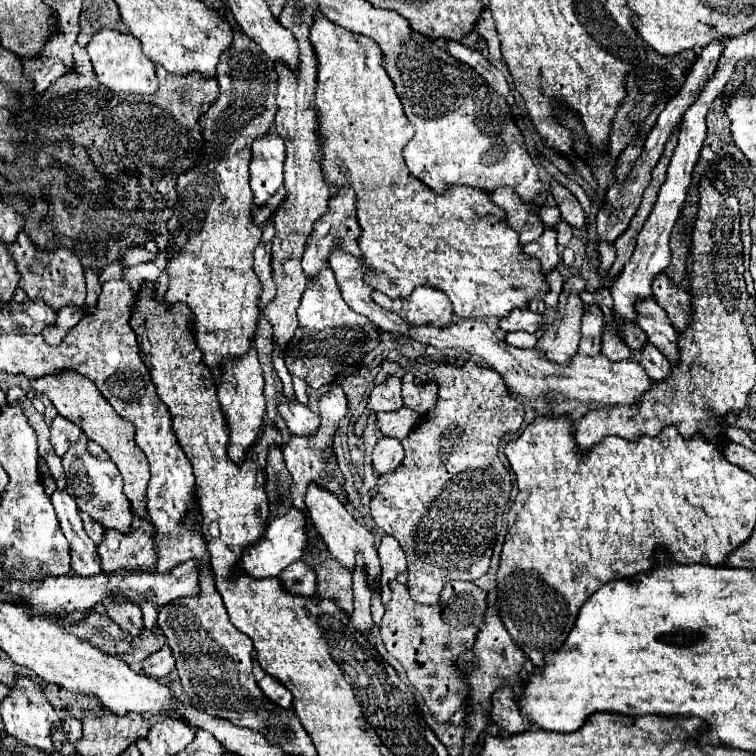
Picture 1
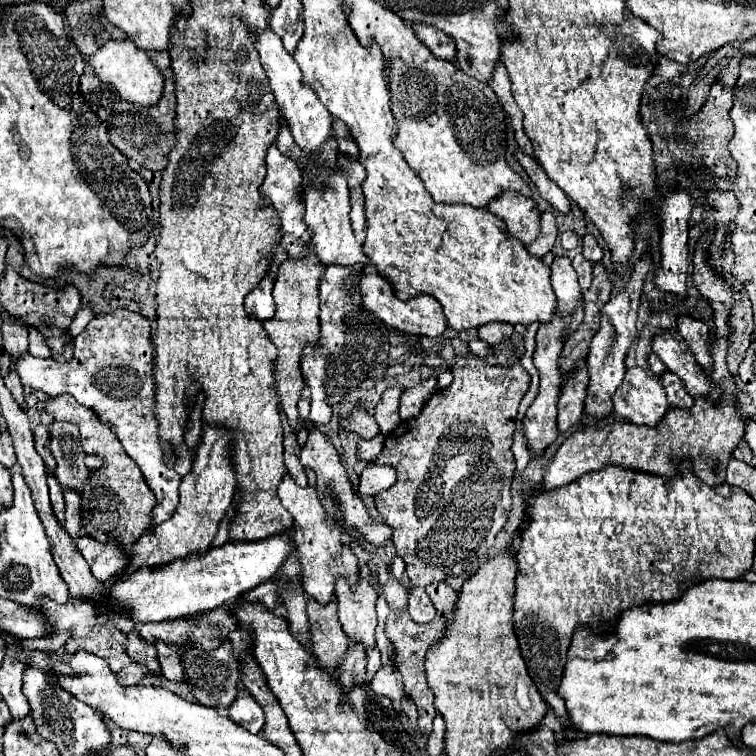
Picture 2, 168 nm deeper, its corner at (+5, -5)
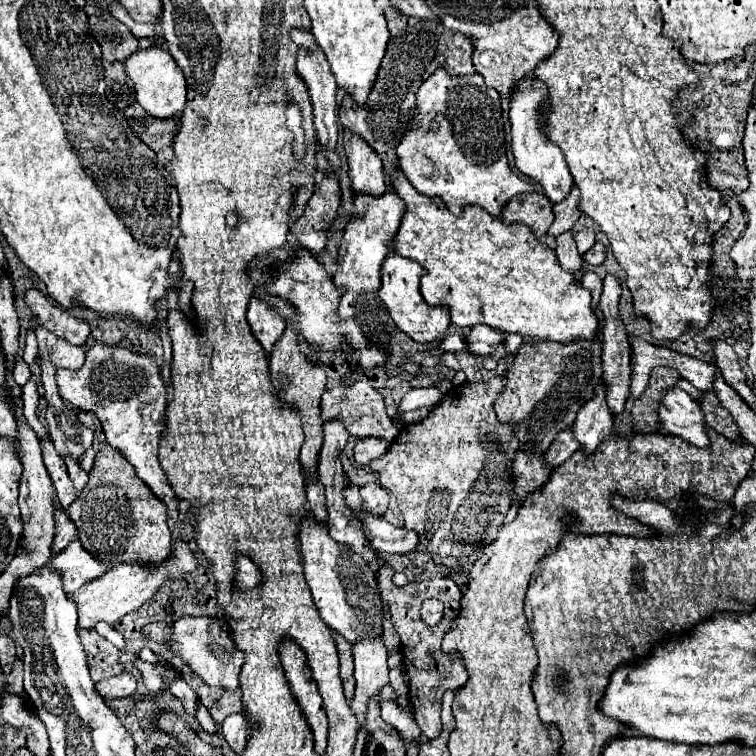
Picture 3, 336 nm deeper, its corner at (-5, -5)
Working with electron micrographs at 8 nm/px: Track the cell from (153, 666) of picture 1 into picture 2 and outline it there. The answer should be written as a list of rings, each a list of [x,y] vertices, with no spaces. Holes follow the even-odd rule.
[[[132,662],[130,666],[122,668],[122,670],[116,674],[116,678],[118,678],[118,682],[124,684],[124,686],[134,686],[134,684],[138,684],[146,674],[148,674],[148,670],[146,670],[144,664]]]

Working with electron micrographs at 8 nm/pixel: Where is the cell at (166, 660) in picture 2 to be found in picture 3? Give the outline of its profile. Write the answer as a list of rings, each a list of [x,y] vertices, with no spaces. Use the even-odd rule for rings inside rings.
[[[198,700],[198,702],[196,702],[196,718],[198,718],[200,726],[204,728],[204,732],[208,732],[208,734],[216,734],[214,720],[212,720],[212,716],[210,716],[208,708],[202,704],[202,700]]]

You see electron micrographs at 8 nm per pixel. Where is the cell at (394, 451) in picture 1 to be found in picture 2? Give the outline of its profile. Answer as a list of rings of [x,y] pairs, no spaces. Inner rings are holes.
[[[368,464],[366,470],[360,476],[360,494],[370,494],[374,496],[376,492],[382,492],[390,488],[396,482],[396,470],[392,466],[378,466],[378,464]]]

